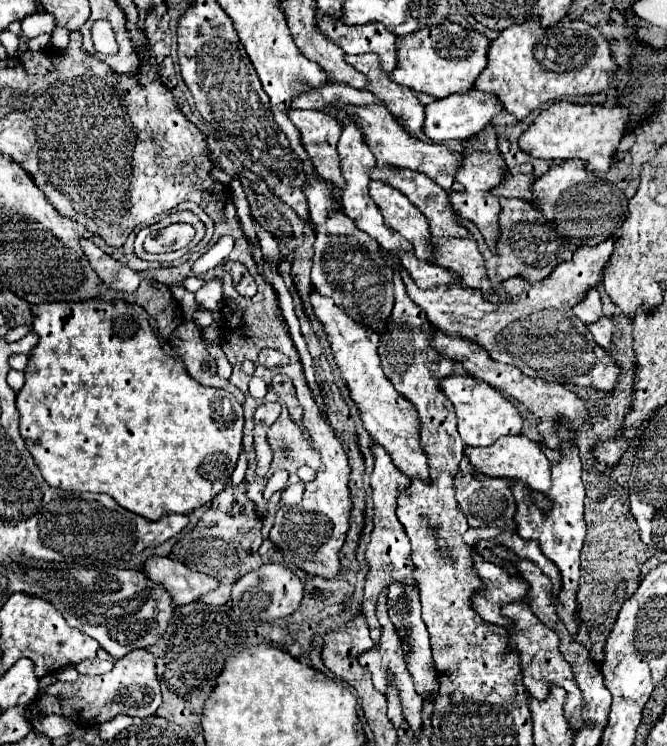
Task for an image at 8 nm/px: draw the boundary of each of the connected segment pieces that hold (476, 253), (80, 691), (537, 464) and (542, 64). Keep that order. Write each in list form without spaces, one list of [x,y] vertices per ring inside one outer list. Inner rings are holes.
[[[430,237],[434,245],[438,245],[436,265],[450,269],[452,273],[462,277],[464,287],[482,289],[482,271],[484,259],[474,239],[446,239],[438,241]]]
[[[136,649],[130,655],[118,659],[110,673],[96,675],[96,677],[80,675],[72,683],[56,681],[54,685],[40,689],[38,697],[36,697],[36,705],[46,715],[58,713],[58,705],[60,705],[60,713],[64,717],[74,719],[74,713],[76,713],[78,717],[82,717],[94,725],[102,725],[102,723],[114,719],[116,715],[130,715],[130,717],[144,719],[144,717],[156,713],[156,709],[162,705],[160,683],[156,679],[154,667],[156,667],[156,661],[154,661],[152,653],[148,649]]]
[[[506,435],[506,437],[500,437],[490,447],[466,447],[464,453],[470,457],[470,463],[478,471],[482,471],[484,475],[524,481],[528,487],[532,487],[534,491],[540,491],[540,493],[548,493],[548,489],[552,487],[550,461],[546,459],[544,443],[540,443],[540,441],[532,441],[532,439],[524,437],[524,435],[516,435],[516,437]]]
[[[564,17],[558,25],[544,29],[538,21],[530,19],[520,25],[510,25],[498,35],[498,39],[492,41],[488,51],[488,67],[480,73],[474,87],[486,93],[494,93],[508,113],[516,115],[518,119],[524,119],[534,109],[540,109],[552,101],[560,101],[566,95],[592,95],[610,89],[616,71],[618,65],[612,57],[610,45],[608,41],[604,41],[604,35],[596,27],[590,27],[584,21],[572,21]]]

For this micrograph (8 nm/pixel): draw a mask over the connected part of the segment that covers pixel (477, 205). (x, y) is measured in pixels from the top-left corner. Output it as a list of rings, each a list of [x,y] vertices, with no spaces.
[[[488,125],[486,129],[482,129],[478,135],[476,135],[476,141],[470,139],[470,147],[464,147],[462,153],[464,153],[464,161],[462,161],[462,167],[456,175],[456,181],[464,187],[462,193],[454,191],[450,195],[450,203],[452,203],[452,209],[456,213],[460,213],[464,219],[470,219],[472,223],[476,223],[476,227],[482,231],[486,243],[490,245],[490,249],[494,249],[496,245],[496,239],[498,239],[498,213],[500,213],[500,203],[498,203],[498,197],[490,197],[488,191],[492,187],[496,187],[500,181],[502,181],[502,173],[506,171],[506,165],[504,165],[504,159],[498,151],[498,145],[496,145],[496,131],[492,125]]]

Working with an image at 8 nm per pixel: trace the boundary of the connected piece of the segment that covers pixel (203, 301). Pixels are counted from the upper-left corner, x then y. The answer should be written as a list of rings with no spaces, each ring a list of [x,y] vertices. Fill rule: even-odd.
[[[210,279],[210,281],[206,281],[196,293],[196,301],[202,305],[202,307],[206,307],[206,309],[210,309],[210,311],[218,311],[218,309],[222,309],[220,305],[222,305],[222,279]]]

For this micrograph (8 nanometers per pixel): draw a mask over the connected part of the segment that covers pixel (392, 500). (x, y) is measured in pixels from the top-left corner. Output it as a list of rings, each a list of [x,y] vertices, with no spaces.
[[[376,445],[372,447],[376,465],[374,465],[374,473],[370,477],[370,487],[372,487],[372,499],[374,499],[374,529],[372,529],[372,537],[370,537],[370,545],[366,549],[366,561],[370,565],[370,573],[366,577],[366,585],[364,585],[364,611],[362,615],[366,617],[372,637],[376,637],[376,627],[380,633],[380,625],[376,619],[376,599],[378,595],[388,587],[390,581],[402,579],[404,581],[404,591],[412,591],[416,587],[416,579],[414,579],[414,571],[416,565],[412,565],[410,559],[410,541],[404,533],[404,527],[400,525],[398,517],[396,517],[396,501],[400,495],[400,489],[408,489],[408,477],[404,477],[404,473],[400,473],[396,469],[396,465],[392,463],[392,459],[388,457],[388,453]]]

